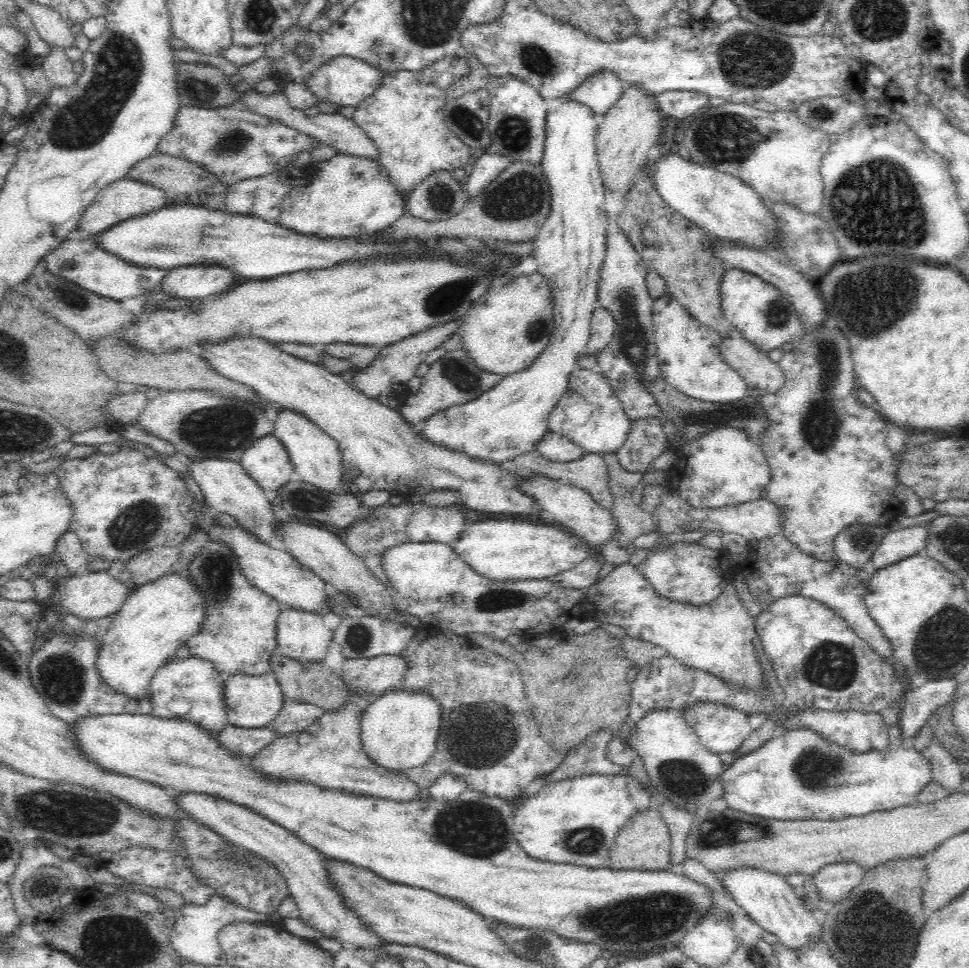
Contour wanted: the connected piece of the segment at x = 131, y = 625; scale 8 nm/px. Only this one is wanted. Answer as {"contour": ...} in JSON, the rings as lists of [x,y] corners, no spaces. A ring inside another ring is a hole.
{"contour":[[[170,573],[130,592],[99,642],[96,668],[106,687],[134,701],[147,697],[156,671],[200,630],[205,600],[192,581]]]}

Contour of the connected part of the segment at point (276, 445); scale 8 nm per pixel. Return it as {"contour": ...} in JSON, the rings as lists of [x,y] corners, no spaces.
{"contour":[[[272,433],[255,440],[255,442],[244,451],[239,463],[260,488],[271,496],[274,495],[280,487],[284,487],[290,482],[290,477],[294,471],[290,457],[286,449],[284,449],[284,445],[280,443],[280,440]]]}

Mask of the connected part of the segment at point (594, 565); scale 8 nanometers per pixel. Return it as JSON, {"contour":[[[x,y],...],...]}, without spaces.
{"contour":[[[593,554],[574,568],[569,568],[552,577],[551,582],[564,590],[583,590],[598,582],[598,572],[601,566],[601,561],[597,555]]]}

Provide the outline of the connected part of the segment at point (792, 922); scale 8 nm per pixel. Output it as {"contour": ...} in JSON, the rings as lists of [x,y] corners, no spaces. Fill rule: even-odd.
{"contour":[[[736,868],[728,872],[720,872],[719,876],[736,904],[766,932],[774,934],[782,946],[796,950],[806,944],[822,941],[820,940],[821,916],[810,911],[802,900],[800,890],[788,884],[785,876],[766,872],[760,868]]]}

